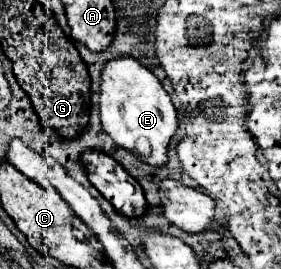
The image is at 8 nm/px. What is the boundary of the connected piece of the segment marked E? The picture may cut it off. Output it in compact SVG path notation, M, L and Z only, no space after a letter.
M130 56L110 60L102 70L100 118L116 146L132 152L150 166L166 166L168 146L178 130L178 112L158 78Z

